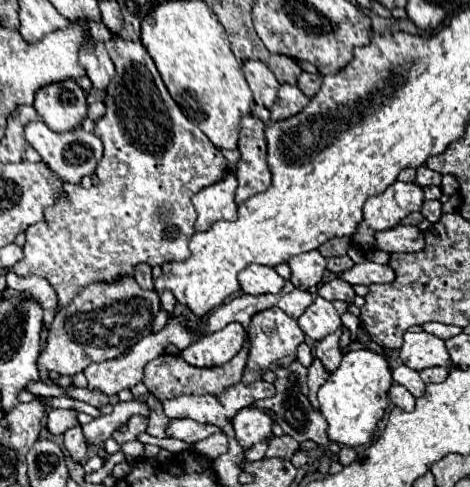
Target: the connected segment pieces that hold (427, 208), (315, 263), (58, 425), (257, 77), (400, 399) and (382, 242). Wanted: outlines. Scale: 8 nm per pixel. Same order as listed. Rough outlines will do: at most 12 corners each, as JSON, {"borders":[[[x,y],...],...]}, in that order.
{"borders":[[[438,200],[422,204],[422,216],[428,222],[436,222],[442,214]],[[318,250],[292,256],[290,282],[298,290],[318,286],[326,258]],[[52,410],[48,430],[52,434],[66,432],[76,422],[74,410]],[[258,60],[244,62],[244,76],[256,102],[270,108],[280,86]],[[392,384],[388,398],[402,410],[414,408],[414,396],[400,384]],[[416,226],[374,234],[384,252],[420,252],[424,238]]]}

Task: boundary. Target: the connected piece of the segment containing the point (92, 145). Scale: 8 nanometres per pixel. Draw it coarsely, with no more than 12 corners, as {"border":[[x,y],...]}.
{"border":[[24,126],[26,140],[66,182],[78,184],[102,160],[84,128]]}

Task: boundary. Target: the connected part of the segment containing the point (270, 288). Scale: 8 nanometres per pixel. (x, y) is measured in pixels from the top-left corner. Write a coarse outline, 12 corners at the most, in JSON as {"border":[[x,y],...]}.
{"border":[[250,264],[238,274],[246,294],[278,294],[284,280],[270,266]]}

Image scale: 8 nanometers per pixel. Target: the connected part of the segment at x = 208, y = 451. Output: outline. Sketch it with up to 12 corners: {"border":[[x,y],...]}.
{"border":[[222,432],[194,444],[196,452],[218,458],[228,451]]}

